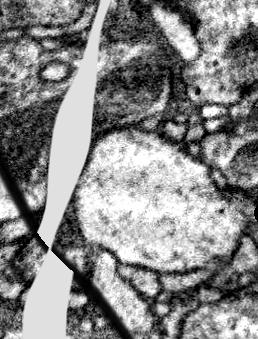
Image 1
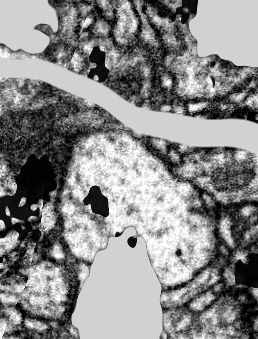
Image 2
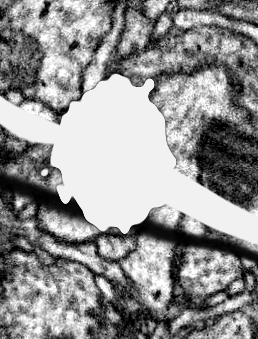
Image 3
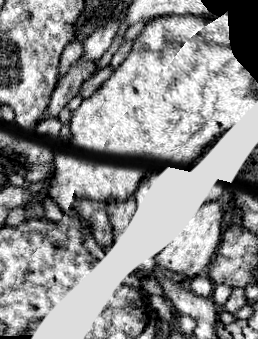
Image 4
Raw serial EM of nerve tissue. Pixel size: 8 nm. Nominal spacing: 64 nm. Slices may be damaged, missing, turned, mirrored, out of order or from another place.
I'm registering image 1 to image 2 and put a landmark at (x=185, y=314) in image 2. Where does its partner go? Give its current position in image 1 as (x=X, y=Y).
(x=199, y=296)

